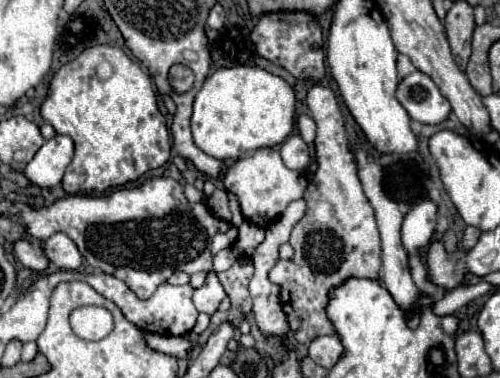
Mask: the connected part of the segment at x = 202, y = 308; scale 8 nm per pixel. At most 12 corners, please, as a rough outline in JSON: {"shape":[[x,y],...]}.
{"shape":[[210,274],[194,290],[198,312],[212,316],[226,292],[218,276]]}

